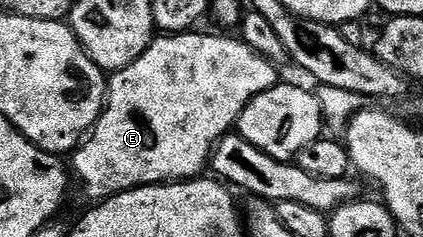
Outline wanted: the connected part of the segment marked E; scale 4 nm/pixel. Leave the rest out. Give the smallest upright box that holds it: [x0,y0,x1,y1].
[71,33,279,201]

